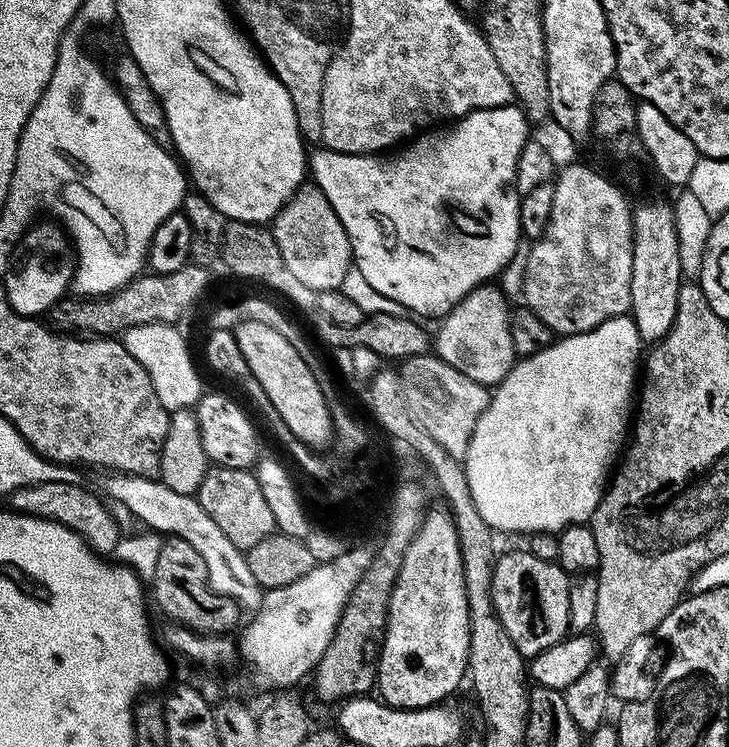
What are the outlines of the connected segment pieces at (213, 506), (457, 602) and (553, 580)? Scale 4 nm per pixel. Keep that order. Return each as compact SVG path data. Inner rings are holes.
M209 467L206 478L202 478L198 499L202 510L214 518L222 534L226 534L226 538L230 538L230 542L242 550L258 546L262 538L277 531L274 514L262 495L262 486L258 486L255 475L247 468Z
M442 504L431 505L424 513L418 531L403 554L402 570L392 588L391 600L388 603L387 630L384 632L383 646L380 648L380 658L376 669L376 690L385 704L392 708L420 709L435 707L443 703L444 697L456 691L462 680L467 677L467 662L469 658L469 602L466 598L465 574L462 570L461 547L458 544L457 527L454 526L452 513Z
M527 550L497 555L492 568L492 601L494 610L510 634L510 642L526 658L531 658L557 644L569 635L570 586L569 573L559 563L534 558Z

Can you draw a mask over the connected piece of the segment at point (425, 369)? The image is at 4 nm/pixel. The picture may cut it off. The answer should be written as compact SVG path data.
M435 354L410 356L399 365L398 371L400 385L420 427L434 438L434 442L438 442L438 446L442 446L442 450L446 450L446 454L450 454L450 458L463 461L474 426L488 405L489 389L472 381Z

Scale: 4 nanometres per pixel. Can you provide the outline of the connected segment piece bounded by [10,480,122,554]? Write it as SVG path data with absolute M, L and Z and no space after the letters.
M59 480L20 488L10 497L11 507L17 512L25 512L31 516L57 520L62 526L79 532L97 554L115 553L118 542L122 539L122 531L120 532L119 526L116 525L111 510L107 508L109 505L99 495L96 497L94 493L87 492L82 485L76 483L72 480Z

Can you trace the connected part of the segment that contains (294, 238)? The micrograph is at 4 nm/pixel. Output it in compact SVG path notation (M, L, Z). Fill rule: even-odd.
M315 184L301 185L299 191L288 200L286 206L271 223L272 237L278 242L279 253L282 254L283 262L289 267L290 274L305 283L306 288L315 293L326 290L337 290L343 287L345 276L353 265L352 247L349 235L342 226L341 219L334 212L330 200L322 194Z

